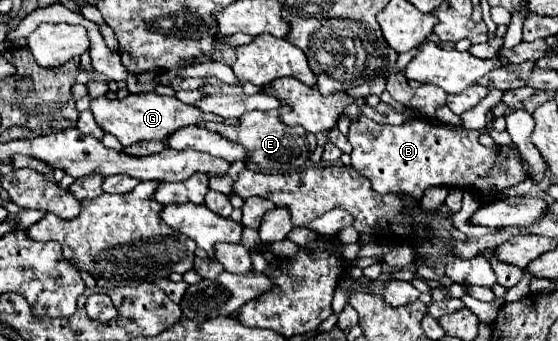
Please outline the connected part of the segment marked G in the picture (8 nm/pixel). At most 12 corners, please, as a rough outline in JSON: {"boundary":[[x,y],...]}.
{"boundary":[[154,91],[94,99],[94,119],[128,147],[206,123]]}

